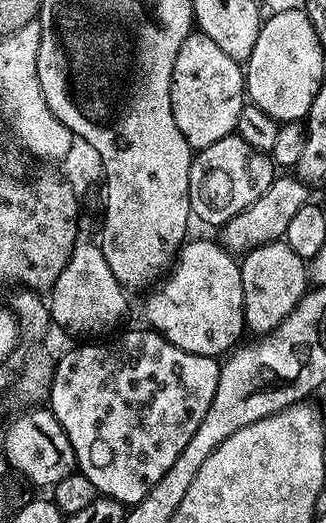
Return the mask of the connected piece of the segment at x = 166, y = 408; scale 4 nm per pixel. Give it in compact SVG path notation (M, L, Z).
M153 330L145 331L126 332L123 336L115 335L105 342L82 342L79 343L82 344L79 348L74 348L71 352L63 351L54 369L48 395L49 411L54 413L60 426L64 426L64 434L68 434L68 438L72 442L72 450L76 454L77 471L82 472L84 478L88 478L88 482L92 482L95 493L111 496L124 506L139 504L148 494L148 490L152 490L152 486L156 486L156 482L160 482L160 478L164 478L164 474L168 474L172 462L176 462L176 458L180 458L180 450L184 450L184 446L188 446L192 434L196 434L200 422L204 422L204 414L208 414L208 406L212 406L212 402L216 398L216 386L220 378L220 364L215 357L180 350L180 346L168 342L162 333Z

